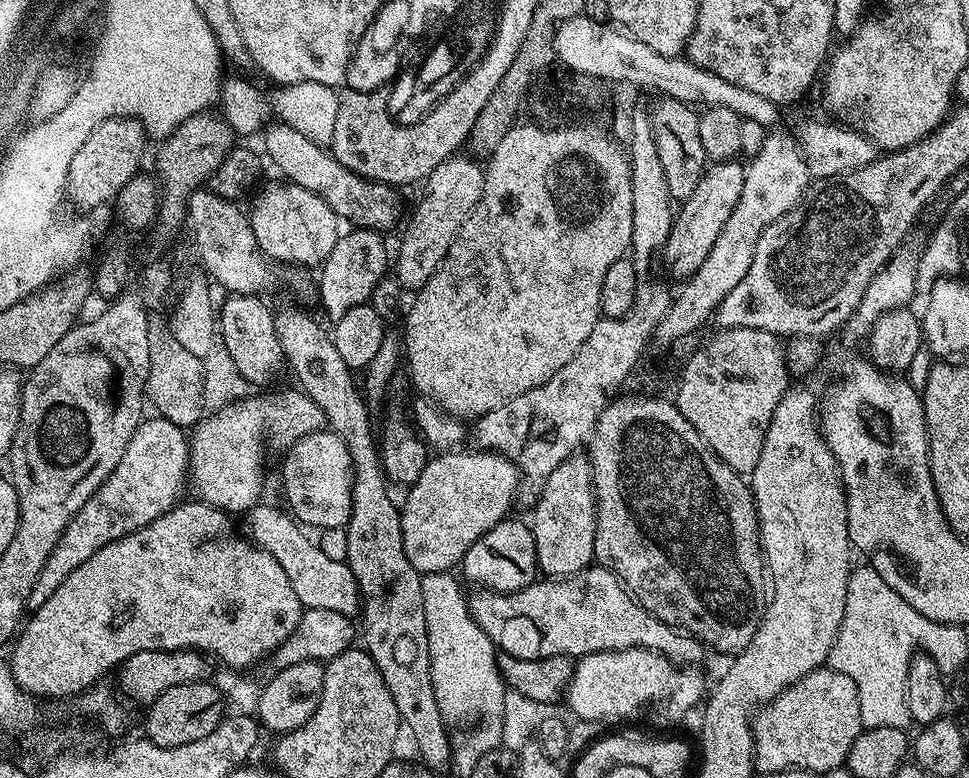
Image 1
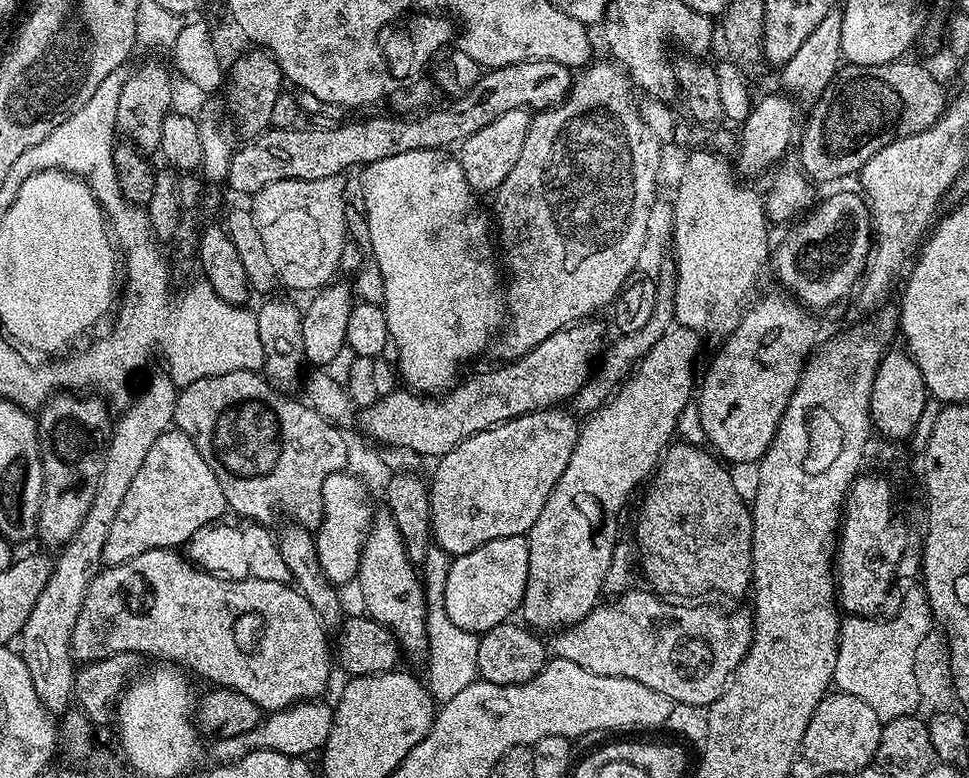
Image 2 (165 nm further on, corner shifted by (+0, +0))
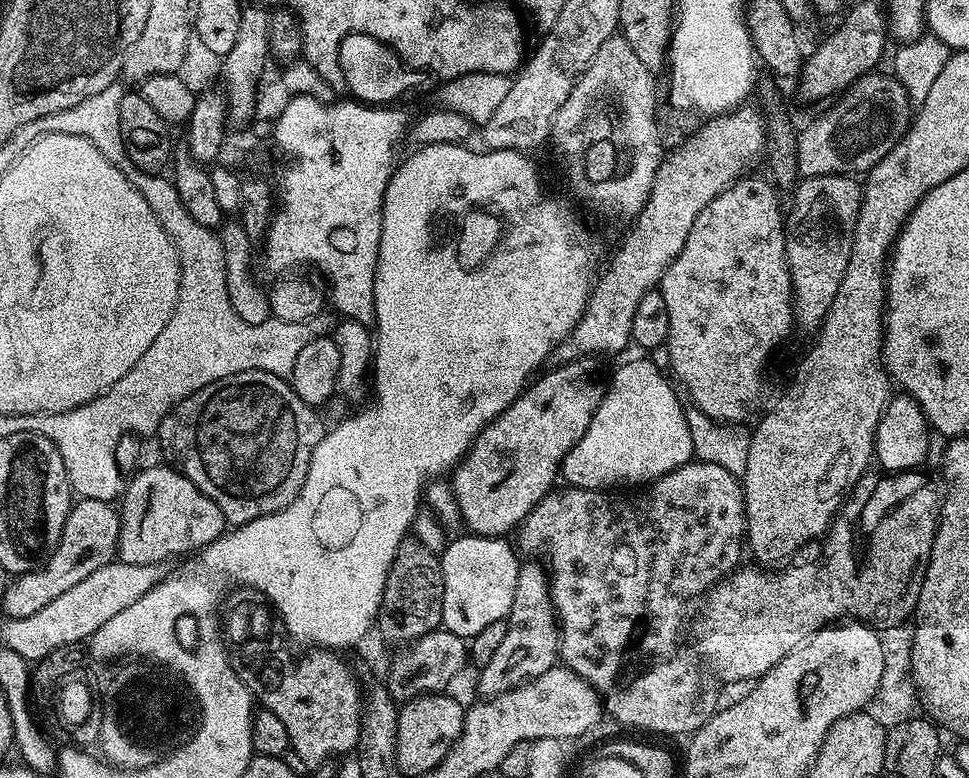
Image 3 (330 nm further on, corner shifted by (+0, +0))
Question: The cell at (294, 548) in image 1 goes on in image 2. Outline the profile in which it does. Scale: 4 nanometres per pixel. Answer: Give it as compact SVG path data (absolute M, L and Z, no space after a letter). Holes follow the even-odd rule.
M255 522L241 523L241 528L224 523L194 533L186 545L187 559L203 572L211 572L225 580L247 580L249 577L254 580L277 579L276 568L278 570L281 567L281 560L273 533L268 533L269 529L265 525Z

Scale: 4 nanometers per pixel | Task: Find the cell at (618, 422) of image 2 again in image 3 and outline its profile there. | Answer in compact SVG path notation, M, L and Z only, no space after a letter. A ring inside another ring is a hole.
M528 562L520 567L518 586L514 586L514 602L510 606L506 617L508 621L506 638L502 638L498 650L494 650L494 658L490 658L490 662L486 662L479 669L481 692L479 695L481 697L487 698L497 696L503 692L513 692L519 684L533 680L535 676L546 674L546 670L557 667L560 655L560 626L556 619L556 610L552 606L550 576L543 567L540 569L536 564L539 563Z

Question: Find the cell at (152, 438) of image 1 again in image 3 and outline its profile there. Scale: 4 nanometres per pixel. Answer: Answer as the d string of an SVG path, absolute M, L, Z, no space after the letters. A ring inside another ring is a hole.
M160 464L157 468L142 468L135 473L137 476L133 480L131 477L127 481L118 508L120 537L116 555L119 563L164 564L171 556L195 553L224 535L224 511L212 497L202 494L202 490L198 490L179 467L167 468Z

